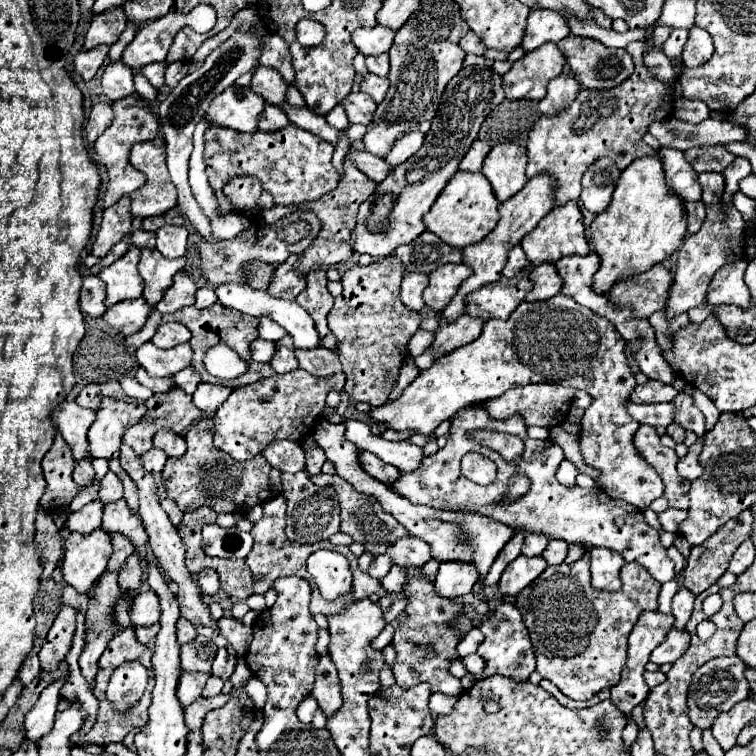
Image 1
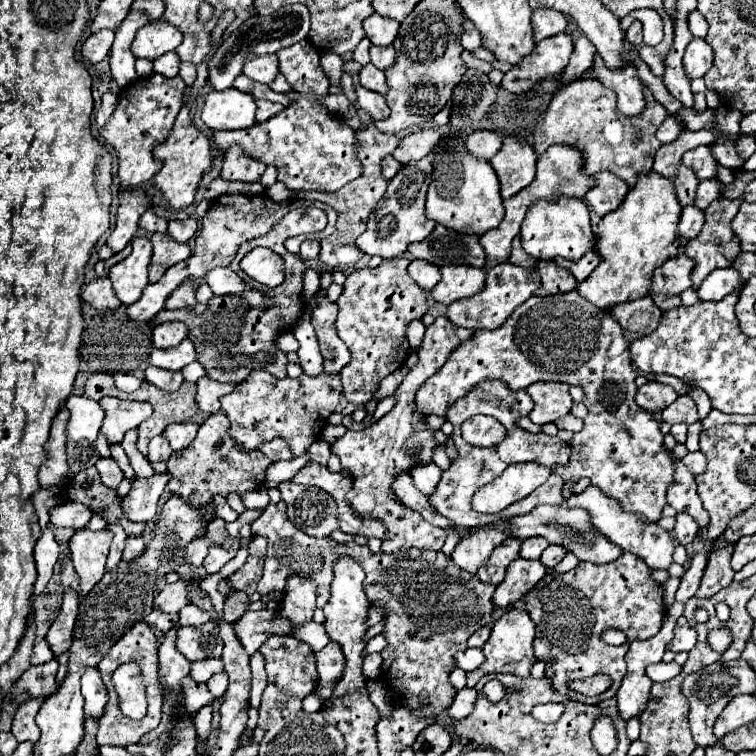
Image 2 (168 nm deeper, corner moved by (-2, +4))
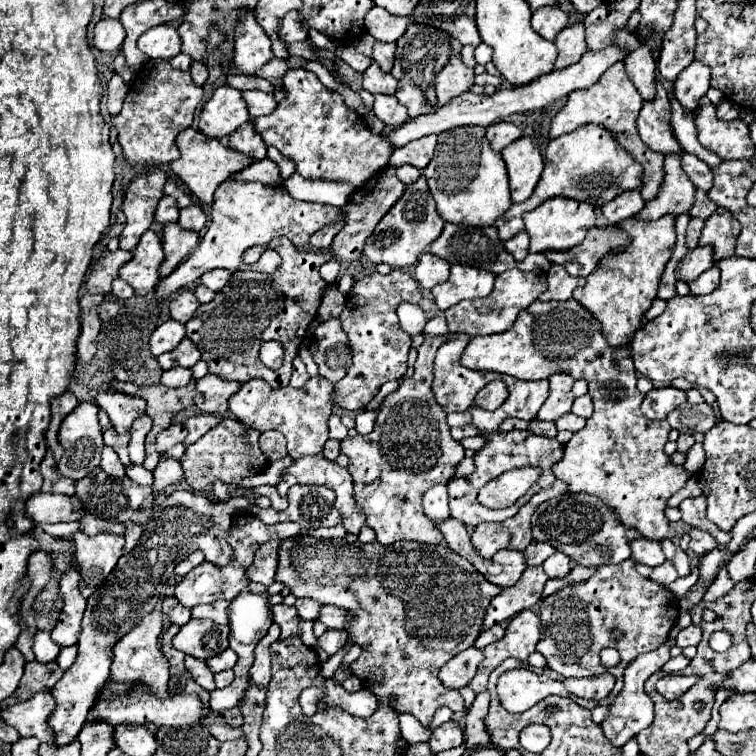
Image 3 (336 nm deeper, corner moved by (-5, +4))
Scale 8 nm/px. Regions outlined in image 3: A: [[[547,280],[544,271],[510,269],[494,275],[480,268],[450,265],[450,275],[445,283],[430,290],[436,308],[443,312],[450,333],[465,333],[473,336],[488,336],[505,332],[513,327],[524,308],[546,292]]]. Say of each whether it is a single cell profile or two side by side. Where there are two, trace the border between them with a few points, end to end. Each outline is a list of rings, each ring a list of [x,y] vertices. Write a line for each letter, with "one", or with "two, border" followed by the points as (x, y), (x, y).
A: two, border (495, 275), (493, 287), (486, 296), (475, 299), (462, 299), (442, 311)

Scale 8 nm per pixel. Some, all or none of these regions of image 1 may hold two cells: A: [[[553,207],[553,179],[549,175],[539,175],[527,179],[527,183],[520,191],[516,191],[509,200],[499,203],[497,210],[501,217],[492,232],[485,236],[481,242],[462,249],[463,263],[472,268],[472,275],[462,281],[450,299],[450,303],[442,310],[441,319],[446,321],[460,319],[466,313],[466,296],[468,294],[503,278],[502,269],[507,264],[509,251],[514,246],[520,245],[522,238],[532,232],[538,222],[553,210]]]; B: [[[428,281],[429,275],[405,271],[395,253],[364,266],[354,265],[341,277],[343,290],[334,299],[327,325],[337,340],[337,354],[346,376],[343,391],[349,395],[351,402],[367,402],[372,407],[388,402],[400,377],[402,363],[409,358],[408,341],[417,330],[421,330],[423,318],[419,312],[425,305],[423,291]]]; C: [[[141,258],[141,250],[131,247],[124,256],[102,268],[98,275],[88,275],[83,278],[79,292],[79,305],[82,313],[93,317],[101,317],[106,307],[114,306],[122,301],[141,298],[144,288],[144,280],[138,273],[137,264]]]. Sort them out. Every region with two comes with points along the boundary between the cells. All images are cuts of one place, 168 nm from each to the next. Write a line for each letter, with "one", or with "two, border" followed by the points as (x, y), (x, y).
A: one
B: two, border (405, 271), (401, 277), (398, 297), (405, 306), (418, 313)
C: two, border (96, 275), (104, 282), (103, 302), (107, 306)

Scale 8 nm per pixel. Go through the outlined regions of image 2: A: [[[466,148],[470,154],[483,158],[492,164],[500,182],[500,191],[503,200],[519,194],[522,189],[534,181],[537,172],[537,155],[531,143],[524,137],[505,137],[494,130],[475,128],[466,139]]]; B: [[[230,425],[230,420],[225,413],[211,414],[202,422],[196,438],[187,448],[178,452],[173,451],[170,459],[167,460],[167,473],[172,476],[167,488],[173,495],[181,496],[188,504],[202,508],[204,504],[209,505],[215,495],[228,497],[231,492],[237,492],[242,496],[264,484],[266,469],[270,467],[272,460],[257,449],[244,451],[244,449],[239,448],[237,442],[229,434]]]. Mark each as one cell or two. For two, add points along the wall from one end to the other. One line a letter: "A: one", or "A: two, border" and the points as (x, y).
A: two, border (505, 137), (499, 149), (489, 160)
B: one

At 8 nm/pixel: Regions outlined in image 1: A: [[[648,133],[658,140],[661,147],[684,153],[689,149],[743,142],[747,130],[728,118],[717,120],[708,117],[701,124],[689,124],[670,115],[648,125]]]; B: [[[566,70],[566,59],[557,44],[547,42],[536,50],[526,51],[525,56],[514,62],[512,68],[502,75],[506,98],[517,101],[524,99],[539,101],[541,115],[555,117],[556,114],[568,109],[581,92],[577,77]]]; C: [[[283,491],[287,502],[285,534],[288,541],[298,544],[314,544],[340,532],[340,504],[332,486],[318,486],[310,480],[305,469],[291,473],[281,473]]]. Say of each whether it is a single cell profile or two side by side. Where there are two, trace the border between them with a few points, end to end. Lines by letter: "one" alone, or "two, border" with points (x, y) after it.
A: one
B: two, border (566, 71), (554, 77), (547, 84), (545, 95), (538, 100)
C: one

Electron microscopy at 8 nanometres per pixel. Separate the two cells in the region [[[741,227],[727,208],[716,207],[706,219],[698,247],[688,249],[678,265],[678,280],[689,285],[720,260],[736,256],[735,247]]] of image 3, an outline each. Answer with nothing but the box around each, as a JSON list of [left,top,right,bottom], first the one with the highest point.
[[698,207,741,263],[678,246,714,285]]

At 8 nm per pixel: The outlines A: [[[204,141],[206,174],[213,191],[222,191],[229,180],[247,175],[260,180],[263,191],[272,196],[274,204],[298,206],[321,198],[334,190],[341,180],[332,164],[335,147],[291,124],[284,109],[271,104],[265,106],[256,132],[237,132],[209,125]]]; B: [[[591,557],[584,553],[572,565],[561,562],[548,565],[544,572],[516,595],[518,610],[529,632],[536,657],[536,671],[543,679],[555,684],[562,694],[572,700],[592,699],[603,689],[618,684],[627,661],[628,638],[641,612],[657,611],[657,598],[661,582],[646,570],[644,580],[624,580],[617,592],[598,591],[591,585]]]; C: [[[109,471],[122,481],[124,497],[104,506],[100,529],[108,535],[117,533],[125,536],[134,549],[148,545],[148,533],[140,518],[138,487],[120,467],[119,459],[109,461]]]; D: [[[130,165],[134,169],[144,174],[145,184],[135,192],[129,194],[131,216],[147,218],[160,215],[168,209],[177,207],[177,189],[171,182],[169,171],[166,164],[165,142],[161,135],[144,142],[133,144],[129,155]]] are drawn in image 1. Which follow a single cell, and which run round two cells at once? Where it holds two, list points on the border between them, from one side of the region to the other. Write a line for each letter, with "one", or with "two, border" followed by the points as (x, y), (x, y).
A: two, border (291, 124), (271, 132), (259, 129)
B: one
C: two, border (123, 497), (127, 506), (139, 517)
D: one

